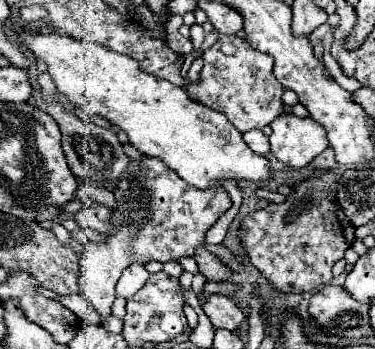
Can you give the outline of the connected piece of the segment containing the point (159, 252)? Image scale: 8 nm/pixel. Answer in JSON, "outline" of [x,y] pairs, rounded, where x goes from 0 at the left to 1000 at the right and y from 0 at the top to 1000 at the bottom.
{"outline":[[[387,447],[355,458],[339,493],[323,499],[312,527],[312,596],[301,607],[301,665],[280,699],[232,699],[216,728],[216,797],[211,831],[232,848],[269,911],[296,905],[307,865],[307,814],[349,751],[387,745],[477,745],[483,734],[515,734],[525,705],[544,705],[576,731],[621,779],[645,771],[645,742],[595,699],[563,702],[547,693],[547,665],[584,630],[595,607],[616,596],[616,567],[595,533],[563,533],[531,544],[488,521],[461,487],[451,487],[424,453]]]}

